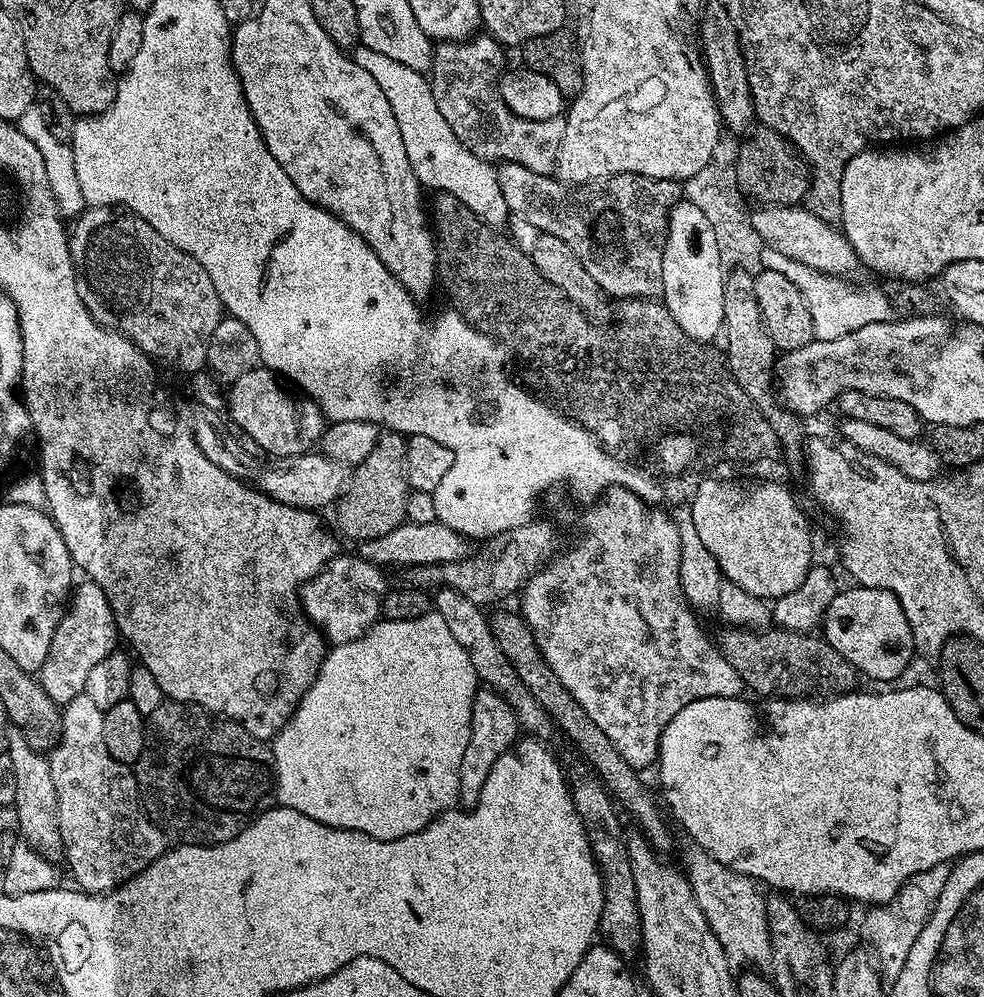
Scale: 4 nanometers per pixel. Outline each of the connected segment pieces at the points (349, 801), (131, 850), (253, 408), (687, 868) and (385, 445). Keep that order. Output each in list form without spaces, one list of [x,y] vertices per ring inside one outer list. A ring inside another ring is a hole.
[[[435,610],[422,614],[422,618],[409,620],[385,620],[373,624],[372,629],[345,644],[327,649],[318,674],[300,704],[288,717],[283,728],[271,741],[272,762],[276,774],[274,796],[283,807],[298,810],[314,822],[322,822],[331,828],[345,828],[357,834],[373,836],[375,840],[397,840],[422,830],[431,820],[443,812],[455,809],[460,799],[460,775],[462,754],[466,754],[466,742],[470,742],[472,729],[472,699],[478,691],[478,677],[466,650],[450,634],[446,621]]]
[[[83,695],[63,705],[61,711],[60,740],[47,753],[50,774],[54,778],[54,791],[58,793],[58,826],[64,847],[62,858],[72,867],[75,887],[89,894],[113,891],[142,870],[149,868],[166,851],[166,837],[149,820],[136,789],[136,773],[129,765],[118,762],[106,750],[102,738],[104,709]]]
[[[261,366],[231,381],[226,392],[226,412],[232,415],[231,423],[246,430],[246,434],[250,434],[250,438],[254,438],[254,442],[272,458],[302,456],[313,451],[326,427],[324,411],[317,404],[307,398],[296,404],[295,398],[283,386],[271,368]]]
[[[688,846],[684,852],[683,871],[706,914],[710,930],[718,938],[728,963],[732,966],[744,964],[747,960],[767,961],[770,956],[772,939],[768,933],[768,915],[765,912],[765,895],[760,894],[759,885],[753,877],[746,876],[735,868],[722,866],[718,858],[711,856],[704,848]]]
[[[381,431],[374,450],[351,469],[346,491],[334,505],[341,537],[349,536],[355,542],[373,540],[405,523],[406,498],[410,491],[404,475],[407,449],[408,440],[403,432]]]

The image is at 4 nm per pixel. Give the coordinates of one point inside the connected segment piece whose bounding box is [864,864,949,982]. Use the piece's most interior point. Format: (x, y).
(892, 928)

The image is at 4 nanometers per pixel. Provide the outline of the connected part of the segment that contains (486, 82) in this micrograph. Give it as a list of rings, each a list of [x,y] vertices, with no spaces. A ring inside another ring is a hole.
[[[480,35],[467,42],[435,45],[430,73],[434,102],[438,102],[438,110],[442,110],[442,118],[446,118],[454,138],[458,138],[458,142],[462,142],[479,160],[526,166],[526,170],[547,176],[556,162],[565,117],[558,115],[549,120],[518,118],[518,114],[502,102],[498,87],[506,68],[505,49],[492,36]]]

